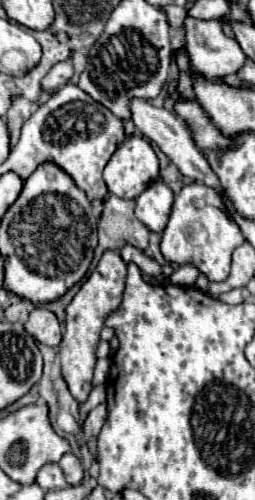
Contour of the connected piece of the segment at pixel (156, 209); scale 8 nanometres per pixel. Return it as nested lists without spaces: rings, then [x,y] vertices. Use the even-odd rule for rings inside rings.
[[[156,180],[136,198],[134,214],[150,232],[162,232],[168,224],[172,202],[172,190],[162,180]]]

